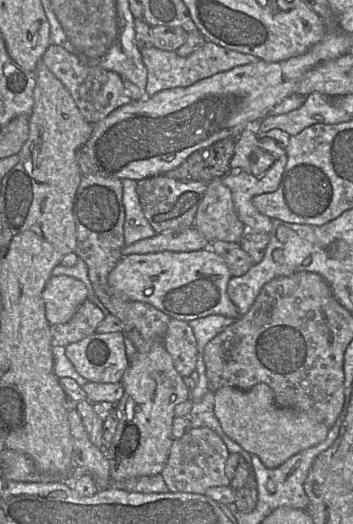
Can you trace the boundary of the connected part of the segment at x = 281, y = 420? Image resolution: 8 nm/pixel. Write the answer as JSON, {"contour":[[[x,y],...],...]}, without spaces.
{"contour":[[[265,383],[257,384],[248,390],[231,386],[218,389],[214,392],[214,414],[224,433],[249,454],[257,455],[267,468],[276,468],[293,455],[320,444],[329,432],[327,426],[313,421],[305,412],[279,406],[275,401],[274,392]]]}

